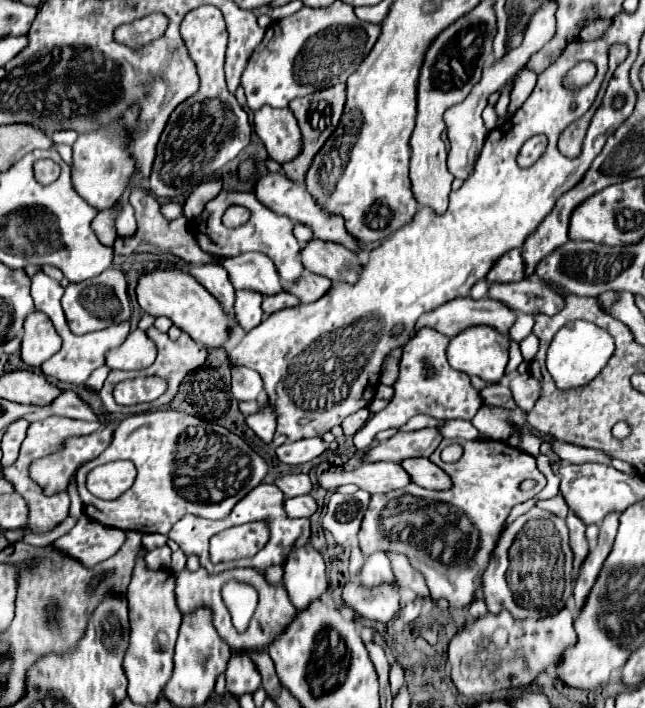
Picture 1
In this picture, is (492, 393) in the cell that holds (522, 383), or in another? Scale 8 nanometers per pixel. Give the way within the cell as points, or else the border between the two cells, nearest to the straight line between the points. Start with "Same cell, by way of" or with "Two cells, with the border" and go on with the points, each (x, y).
Two cells, with the border (508, 380), (508, 385), (511, 389), (512, 397), (515, 401), (516, 407)

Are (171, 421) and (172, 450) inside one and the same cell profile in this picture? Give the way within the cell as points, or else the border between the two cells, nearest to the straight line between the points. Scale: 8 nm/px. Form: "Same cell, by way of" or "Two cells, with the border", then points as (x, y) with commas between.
Same cell, by way of (170, 436)

